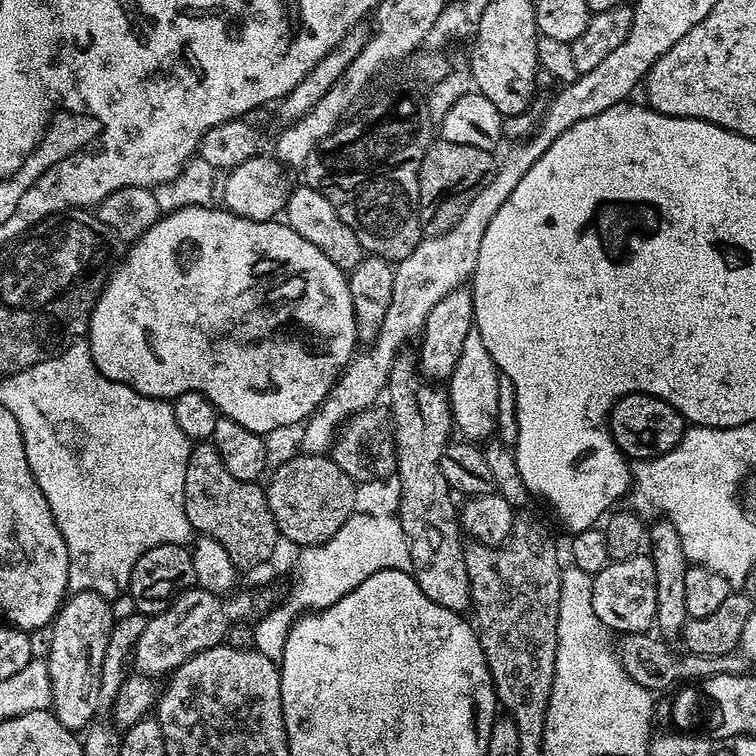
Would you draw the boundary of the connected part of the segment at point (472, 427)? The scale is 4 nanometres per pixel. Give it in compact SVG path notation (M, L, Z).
M473 330L468 336L468 342L462 345L458 366L454 366L452 377L446 382L448 402L452 406L452 422L455 431L461 432L465 441L484 442L495 433L492 431L496 428L496 411L500 408L500 384L502 376L494 358L490 358L480 333Z

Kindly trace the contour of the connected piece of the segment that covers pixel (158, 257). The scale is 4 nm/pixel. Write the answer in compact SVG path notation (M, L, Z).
M192 205L161 215L154 226L150 226L150 230L139 236L129 248L132 249L129 252L127 249L119 263L111 269L98 302L91 305L86 339L102 375L133 388L135 392L141 392L143 396L171 401L187 392L201 392L221 417L238 422L238 426L246 426L246 430L251 432L269 434L279 428L307 421L328 397L328 391L340 379L341 372L357 351L356 319L345 269L334 266L334 262L330 262L330 258L326 258L318 246L306 242L306 238L302 238L302 234L298 234L286 222L276 218L251 220L223 206Z

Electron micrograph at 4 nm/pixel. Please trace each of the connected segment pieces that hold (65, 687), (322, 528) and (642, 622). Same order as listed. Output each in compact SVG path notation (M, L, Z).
M73 592L61 604L56 619L50 625L53 641L46 657L52 691L50 711L62 726L74 733L87 729L97 719L96 711L102 701L102 662L106 658L113 623L109 597L99 596L96 592Z
M295 454L289 460L284 460L276 468L272 481L266 484L266 495L268 497L268 509L276 523L277 533L284 536L295 546L311 546L314 544L325 544L338 530L342 530L342 522L352 517L357 511L356 492L358 485L352 481L349 473L342 471L332 461L328 454Z
M648 554L609 562L599 574L591 577L590 584L592 584L590 607L605 628L616 634L623 634L648 632L655 625L657 583L654 562Z

